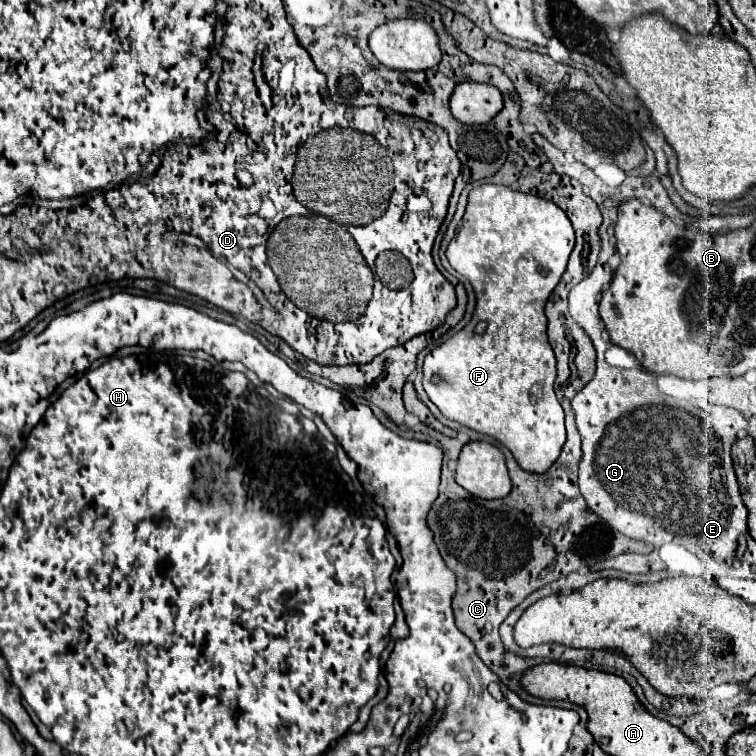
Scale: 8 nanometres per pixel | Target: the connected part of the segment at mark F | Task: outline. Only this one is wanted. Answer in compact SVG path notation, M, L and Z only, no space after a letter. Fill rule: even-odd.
M484 183L480 187L474 187L470 191L470 195L468 195L468 205L466 205L466 213L464 213L464 217L460 221L458 235L456 235L456 239L450 241L450 245L446 249L446 257L448 257L450 265L472 283L472 287L476 291L476 299L478 299L476 301L476 311L474 311L474 317L470 319L470 323L462 331L458 331L448 341L438 345L424 359L424 391L428 393L430 401L442 411L442 415L452 419L452 421L458 421L458 423L462 423L462 425L466 425L466 427L470 427L474 431L492 435L504 447L508 447L512 451L512 455L516 457L518 465L524 471L530 471L530 473L546 473L550 469L550 465L558 459L558 455L562 451L562 445L566 441L564 411L562 411L562 405L558 403L558 399L554 395L556 357L554 357L552 347L550 347L548 337L546 337L544 305L546 305L550 293L554 291L554 287L558 285L562 273L566 271L566 263L568 263L568 255L572 253L572 247L574 247L574 229L572 229L570 221L566 219L564 211L560 207L556 207L552 201L546 201L546 199L534 197L534 195L526 195L526 193L520 193L520 191L512 191L510 187L504 187L504 185L492 185L492 183L488 185L488 183Z

